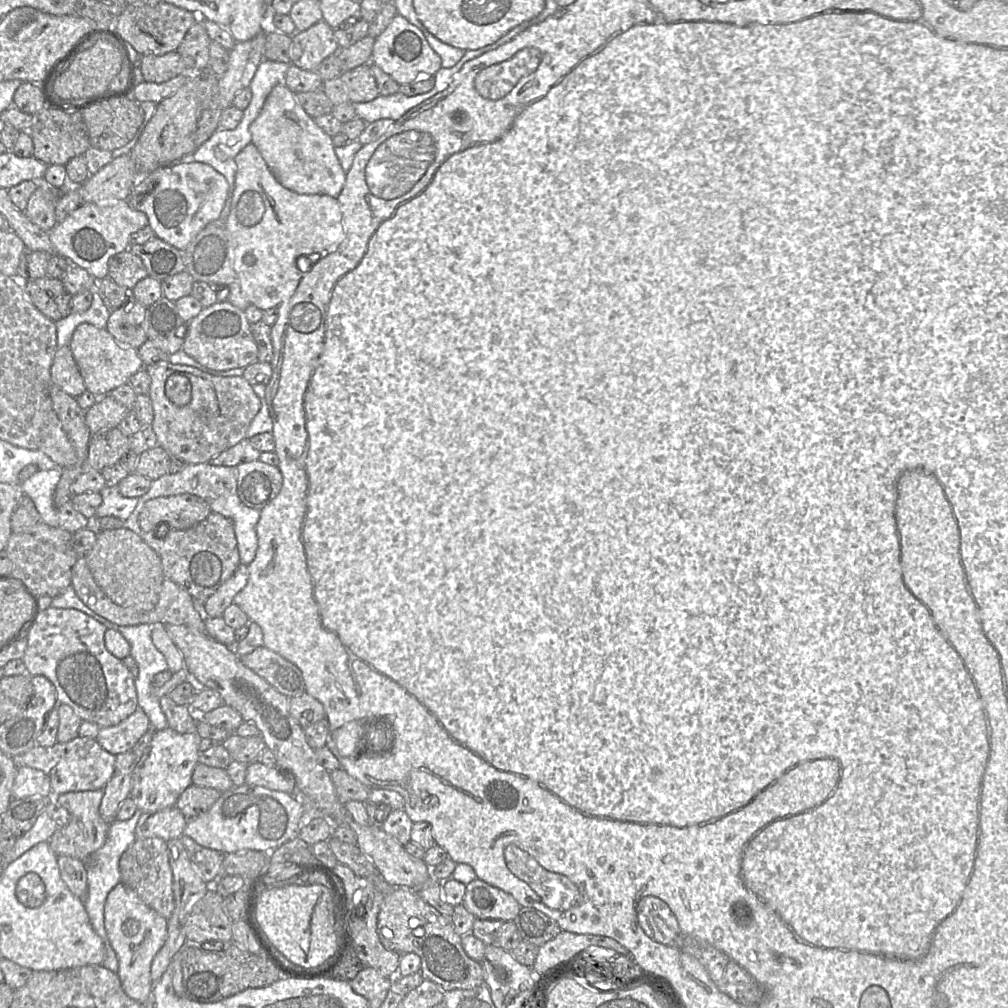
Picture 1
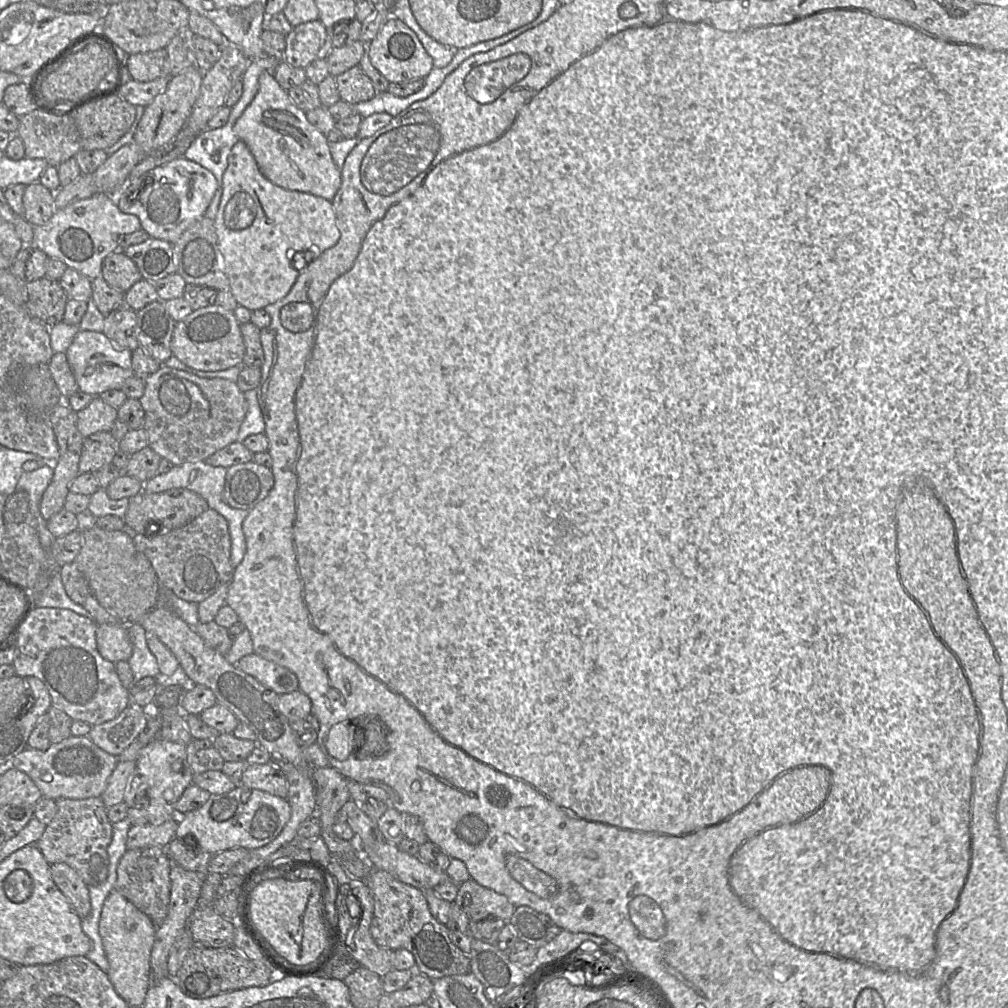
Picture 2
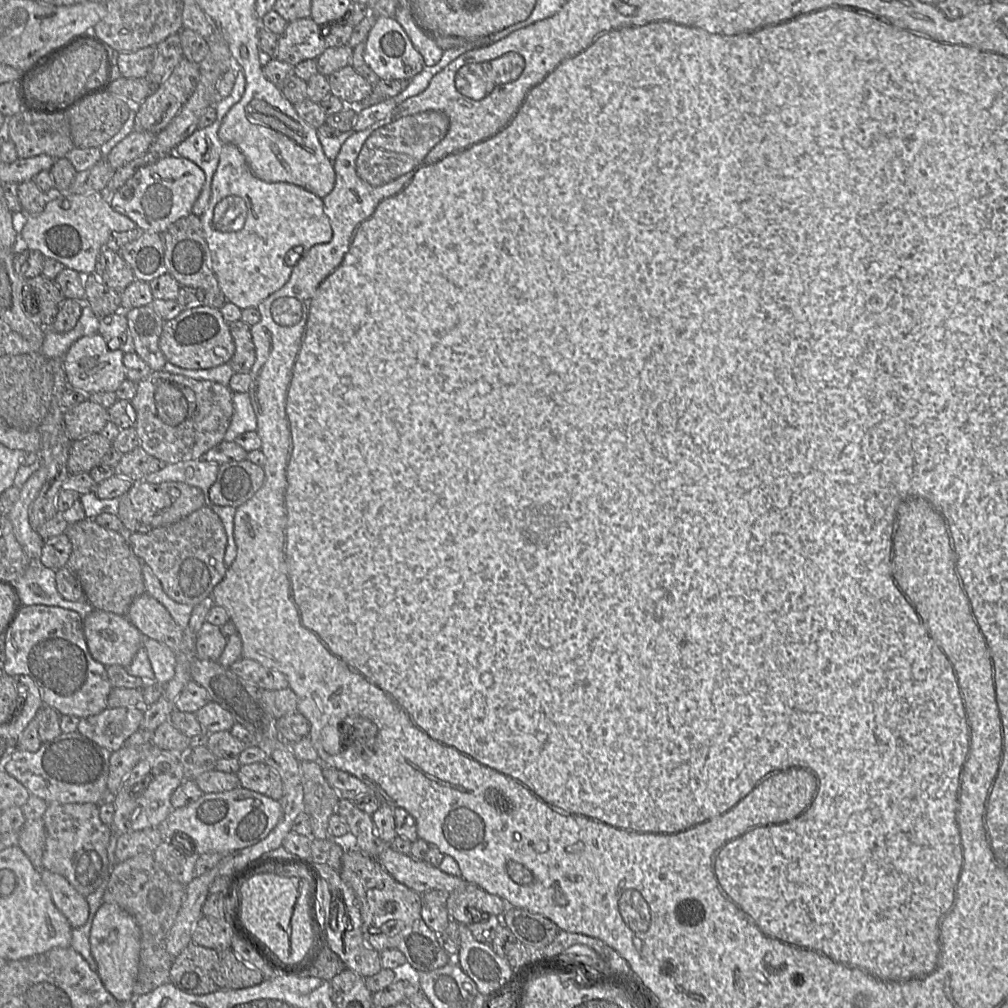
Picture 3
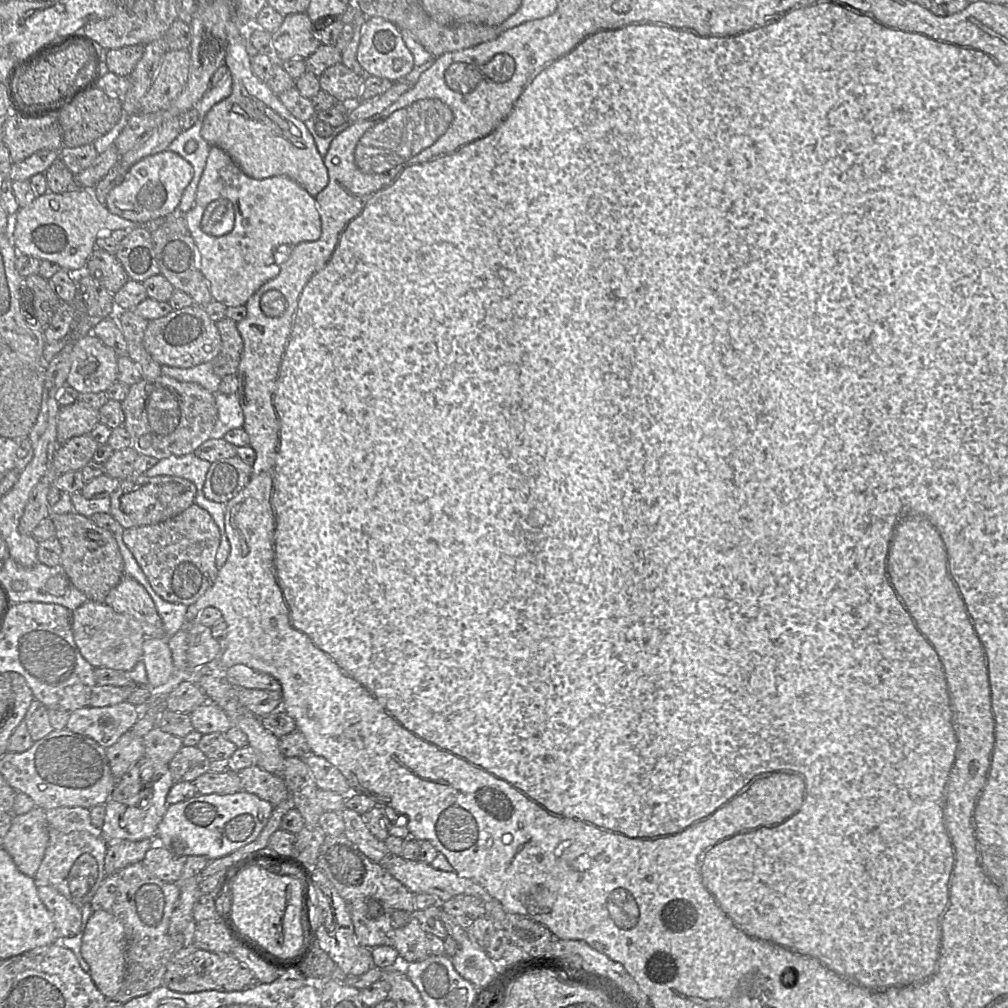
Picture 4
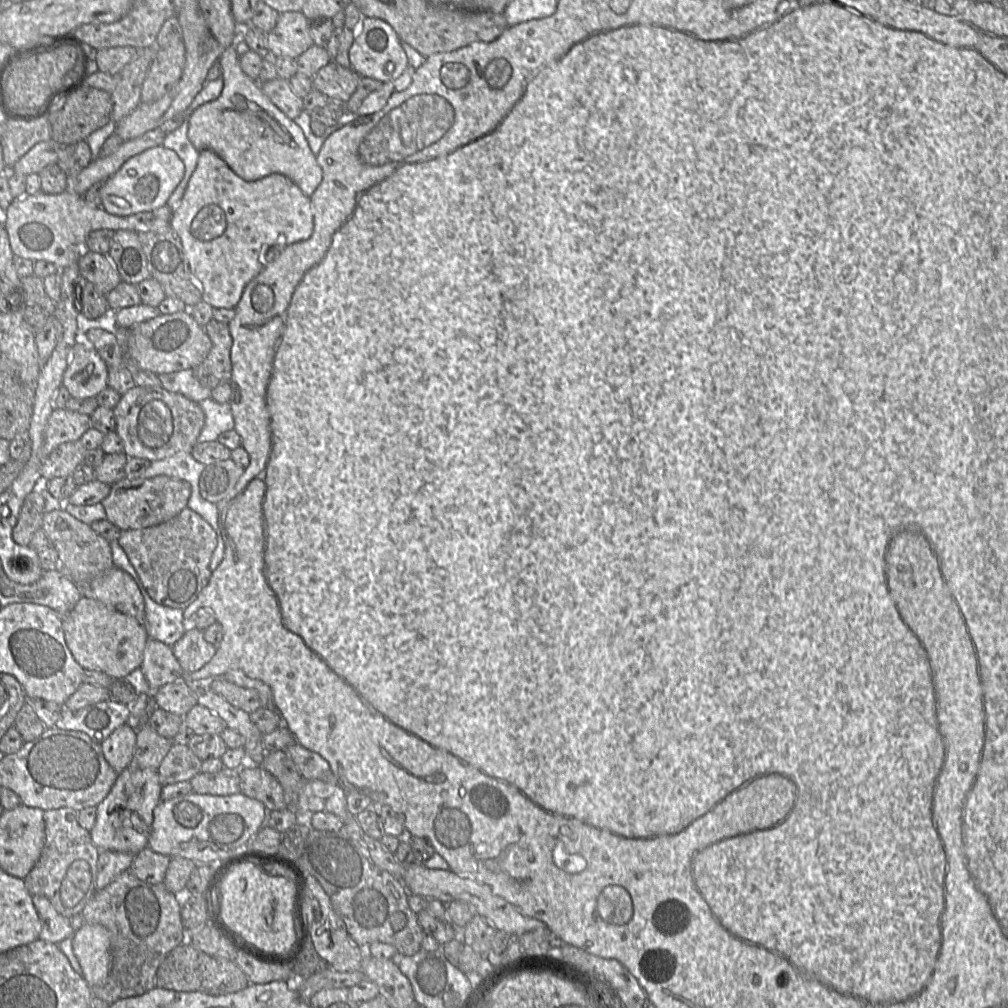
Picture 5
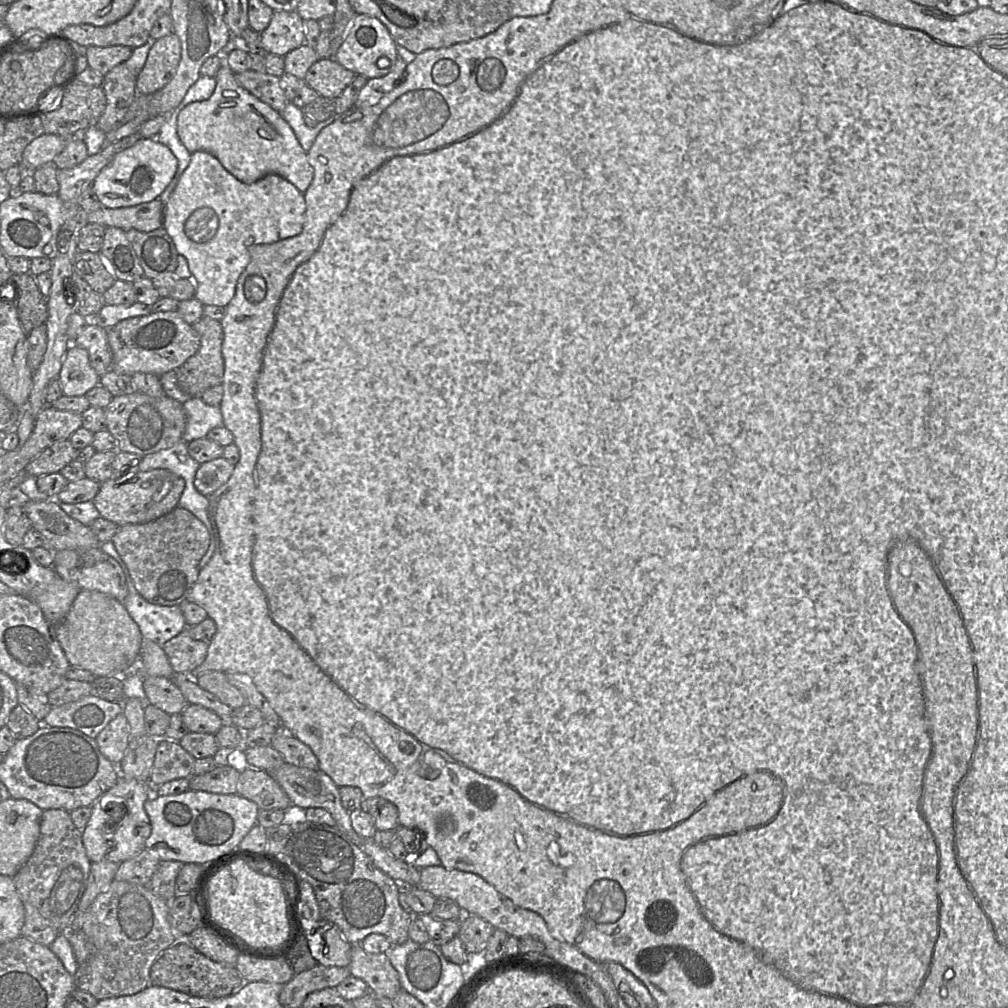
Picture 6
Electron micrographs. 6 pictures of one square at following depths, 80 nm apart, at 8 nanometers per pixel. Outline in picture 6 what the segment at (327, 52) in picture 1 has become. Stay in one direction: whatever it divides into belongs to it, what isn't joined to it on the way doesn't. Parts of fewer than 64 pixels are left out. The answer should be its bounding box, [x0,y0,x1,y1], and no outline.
[260,11,305,57]

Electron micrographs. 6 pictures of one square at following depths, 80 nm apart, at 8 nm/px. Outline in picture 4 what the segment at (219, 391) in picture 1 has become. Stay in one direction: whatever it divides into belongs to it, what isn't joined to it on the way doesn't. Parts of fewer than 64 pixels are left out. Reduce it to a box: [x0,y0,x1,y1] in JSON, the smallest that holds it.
[121,375,218,460]

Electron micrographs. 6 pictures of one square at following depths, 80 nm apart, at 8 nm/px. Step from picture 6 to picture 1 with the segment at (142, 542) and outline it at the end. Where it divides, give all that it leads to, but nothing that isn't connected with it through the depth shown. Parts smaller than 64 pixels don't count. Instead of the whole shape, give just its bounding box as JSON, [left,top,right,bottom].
[139,511,241,600]

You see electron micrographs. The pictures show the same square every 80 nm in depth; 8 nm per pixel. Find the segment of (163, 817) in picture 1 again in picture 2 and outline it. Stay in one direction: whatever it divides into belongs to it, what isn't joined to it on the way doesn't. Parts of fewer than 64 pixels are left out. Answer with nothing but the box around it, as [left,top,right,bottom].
[126,816,178,849]

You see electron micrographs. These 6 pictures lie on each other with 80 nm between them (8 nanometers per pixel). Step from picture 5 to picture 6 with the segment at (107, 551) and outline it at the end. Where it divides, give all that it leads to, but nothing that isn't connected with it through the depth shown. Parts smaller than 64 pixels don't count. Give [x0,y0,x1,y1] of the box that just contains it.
[23,501,101,552]

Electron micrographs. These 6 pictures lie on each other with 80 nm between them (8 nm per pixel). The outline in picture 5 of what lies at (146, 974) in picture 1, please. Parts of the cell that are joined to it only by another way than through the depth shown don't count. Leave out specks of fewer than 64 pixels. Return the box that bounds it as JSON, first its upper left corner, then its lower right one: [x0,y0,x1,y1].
[72,923,111,987]

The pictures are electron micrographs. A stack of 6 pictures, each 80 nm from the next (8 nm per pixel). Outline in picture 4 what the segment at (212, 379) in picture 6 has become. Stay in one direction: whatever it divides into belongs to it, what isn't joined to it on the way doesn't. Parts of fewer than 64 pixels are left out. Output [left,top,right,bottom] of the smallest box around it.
[210,318,243,379]

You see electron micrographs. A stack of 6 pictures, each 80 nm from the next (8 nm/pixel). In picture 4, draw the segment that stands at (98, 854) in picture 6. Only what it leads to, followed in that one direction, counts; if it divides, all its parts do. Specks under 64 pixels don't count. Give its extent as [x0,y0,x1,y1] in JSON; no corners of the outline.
[101,757,174,844]

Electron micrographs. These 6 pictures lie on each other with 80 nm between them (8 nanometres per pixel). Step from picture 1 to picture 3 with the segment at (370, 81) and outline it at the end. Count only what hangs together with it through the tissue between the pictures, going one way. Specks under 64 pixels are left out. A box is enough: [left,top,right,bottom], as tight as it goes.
[328,65,373,109]

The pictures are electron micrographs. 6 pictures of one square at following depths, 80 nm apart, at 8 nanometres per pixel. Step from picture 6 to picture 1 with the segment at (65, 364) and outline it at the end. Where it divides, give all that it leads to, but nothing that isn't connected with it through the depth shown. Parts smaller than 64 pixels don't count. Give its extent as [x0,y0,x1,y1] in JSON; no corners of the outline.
[69,323,145,396]

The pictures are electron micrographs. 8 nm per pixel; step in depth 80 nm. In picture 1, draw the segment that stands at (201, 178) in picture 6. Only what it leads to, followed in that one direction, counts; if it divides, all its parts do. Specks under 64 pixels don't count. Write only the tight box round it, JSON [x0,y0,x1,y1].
[226,143,345,310]

